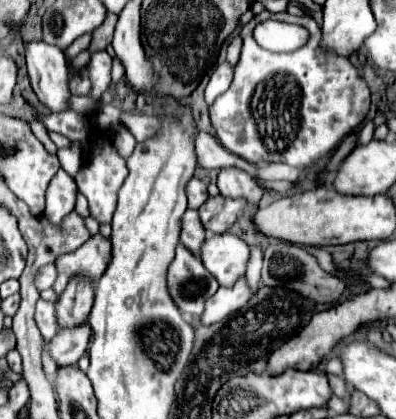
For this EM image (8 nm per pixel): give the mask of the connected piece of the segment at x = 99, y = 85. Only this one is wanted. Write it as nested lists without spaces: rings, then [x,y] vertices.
[[[105,50],[93,52],[91,62],[87,64],[87,74],[89,74],[91,82],[93,82],[91,96],[101,98],[101,94],[111,84],[111,56]]]

